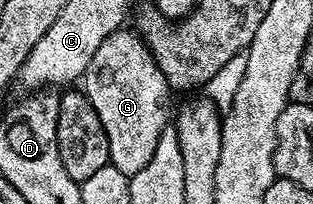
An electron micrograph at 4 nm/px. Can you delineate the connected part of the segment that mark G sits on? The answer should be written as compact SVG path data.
M125 31L104 39L96 55L92 55L92 63L88 63L85 81L86 97L96 107L109 137L110 164L127 175L148 167L162 142L162 133L172 121L172 90L145 40Z

